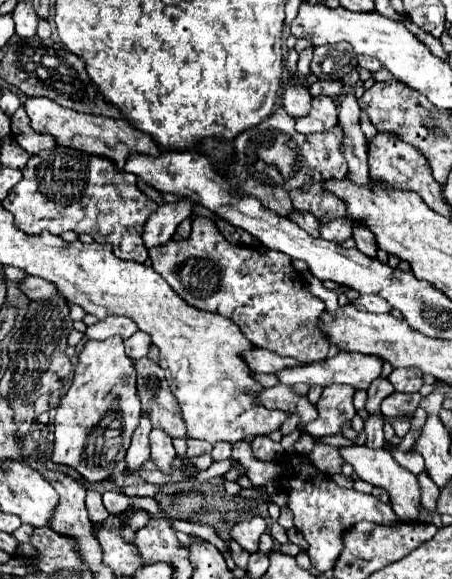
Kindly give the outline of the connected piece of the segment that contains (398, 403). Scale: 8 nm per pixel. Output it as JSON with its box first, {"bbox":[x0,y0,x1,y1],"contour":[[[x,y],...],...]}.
{"bbox":[381,393,421,419],"contour":[[[393,393],[387,399],[383,399],[381,413],[387,419],[403,417],[403,415],[409,415],[409,413],[413,413],[417,409],[417,401],[421,401],[419,393],[411,393],[411,395],[407,395],[407,393]]]}

